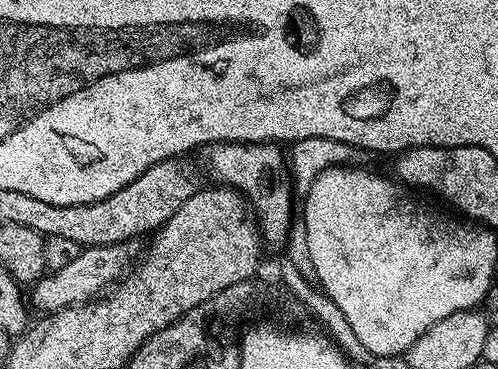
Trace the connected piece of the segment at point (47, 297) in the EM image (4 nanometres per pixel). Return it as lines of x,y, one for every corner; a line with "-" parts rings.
130,242
83,248
78,253
78,257
70,261
70,265
65,265
62,269
45,274
36,280
31,288
32,295
30,291
31,306
35,310
37,307
40,313
51,313
61,311
64,307
93,302
128,274
137,258
136,247
135,242

